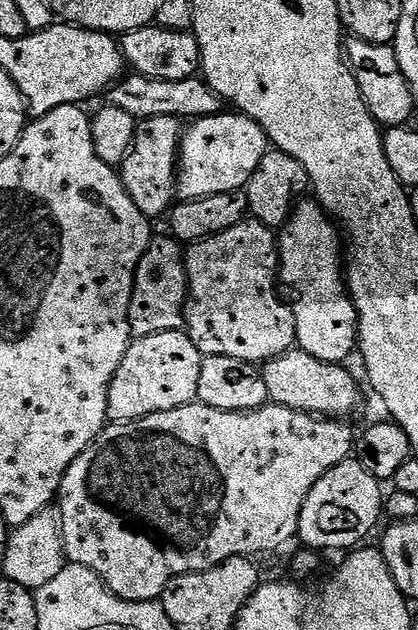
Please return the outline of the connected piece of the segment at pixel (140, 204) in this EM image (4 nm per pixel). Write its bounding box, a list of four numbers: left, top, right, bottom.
[118,116,181,220]

